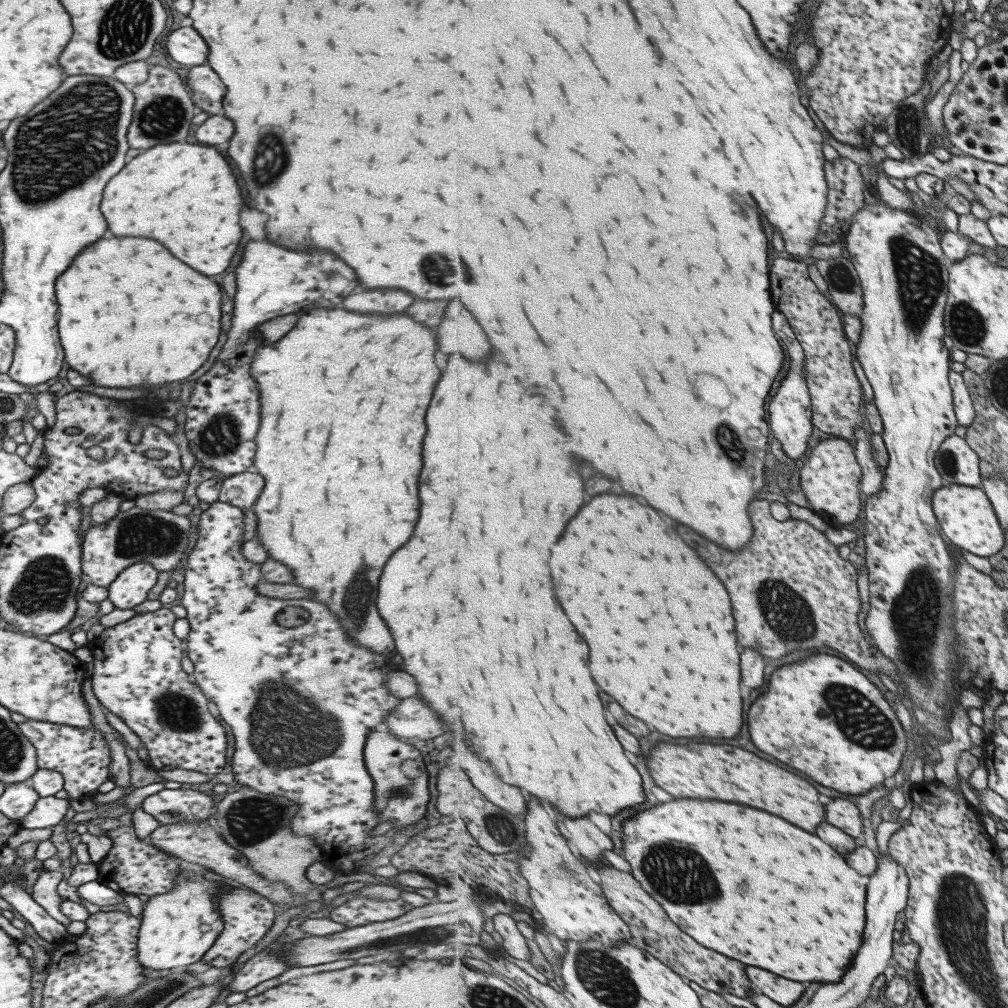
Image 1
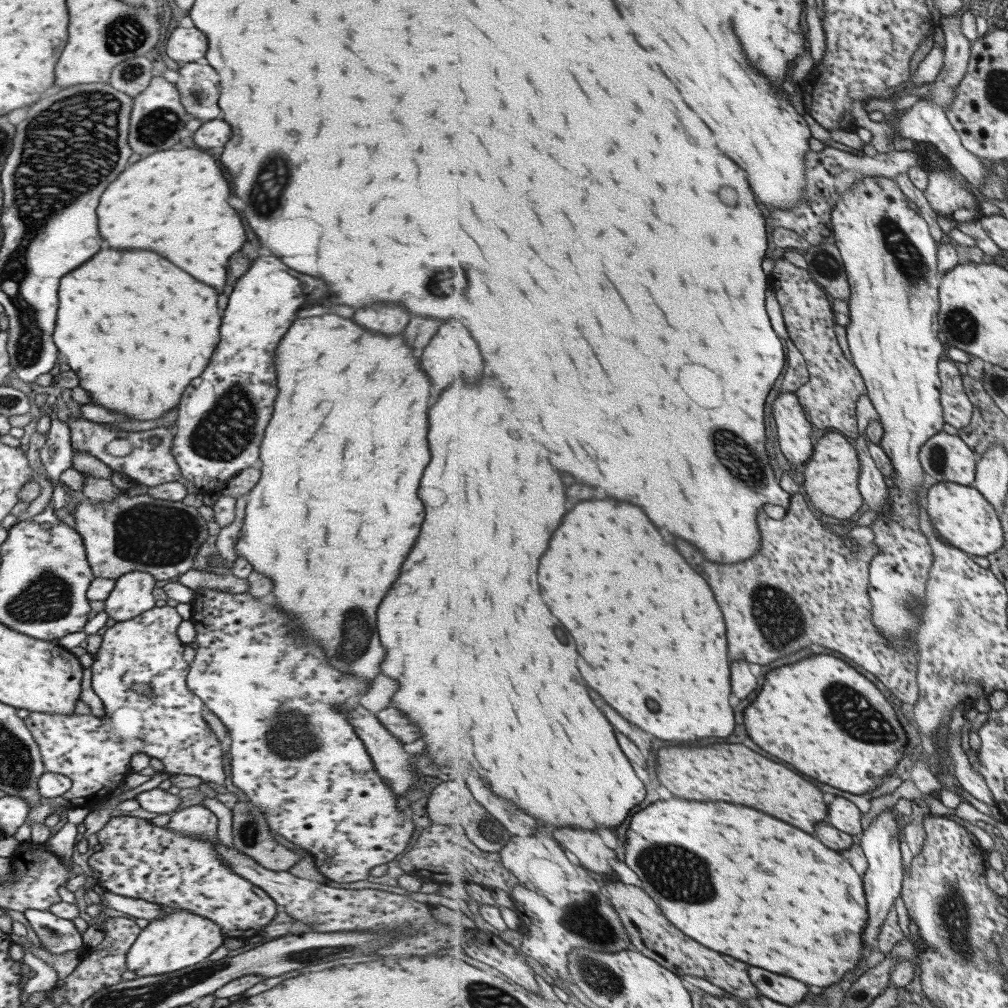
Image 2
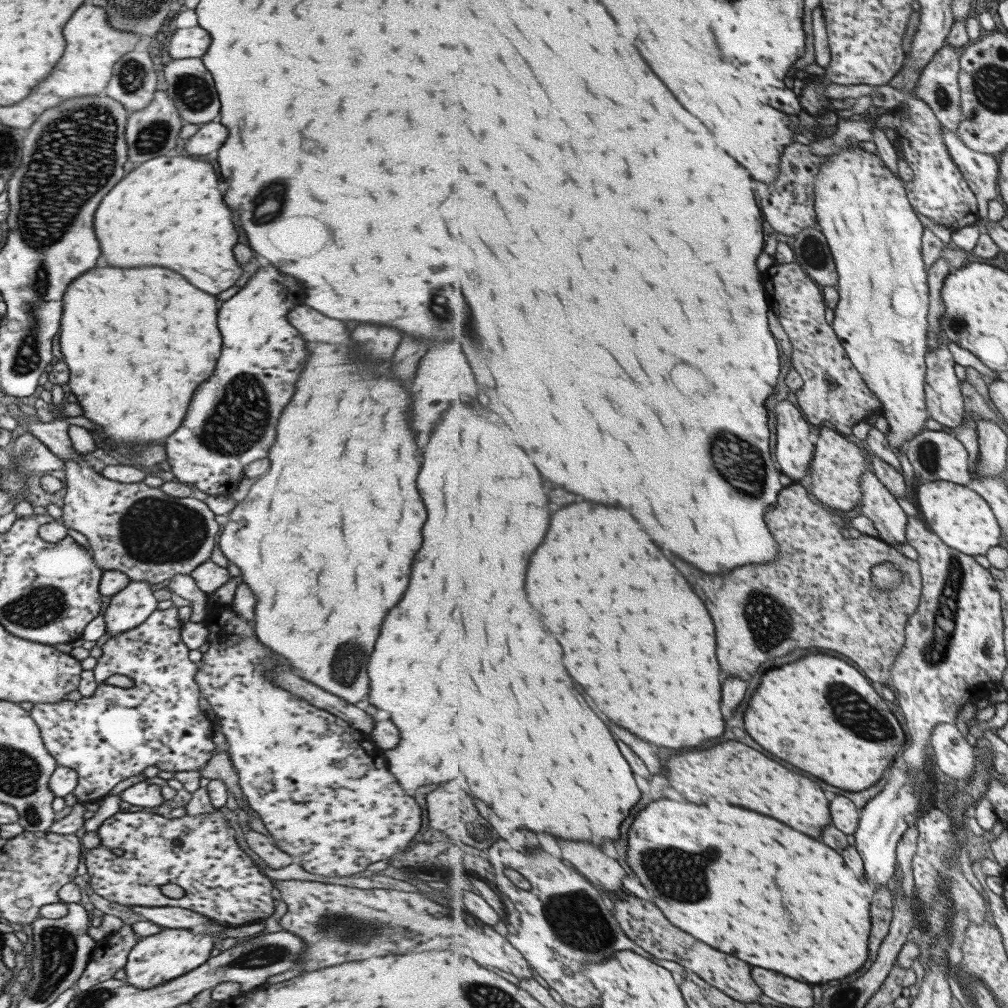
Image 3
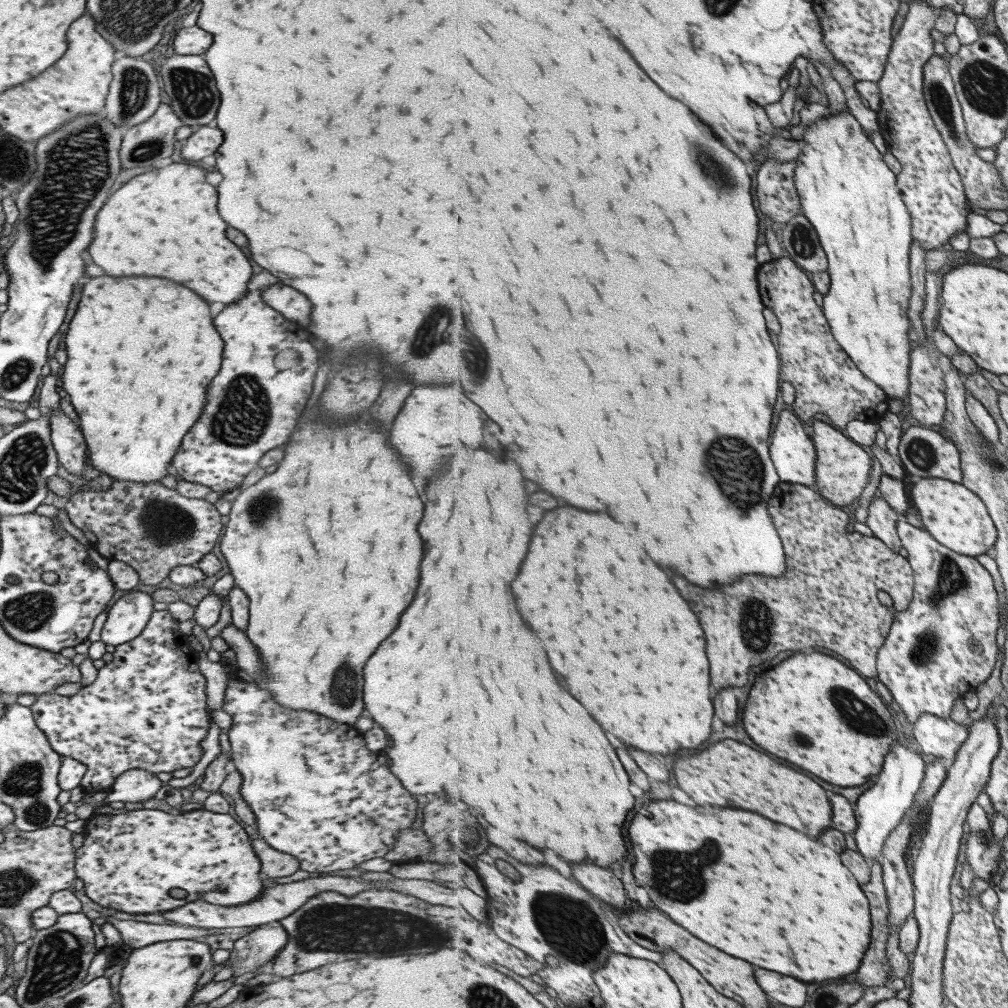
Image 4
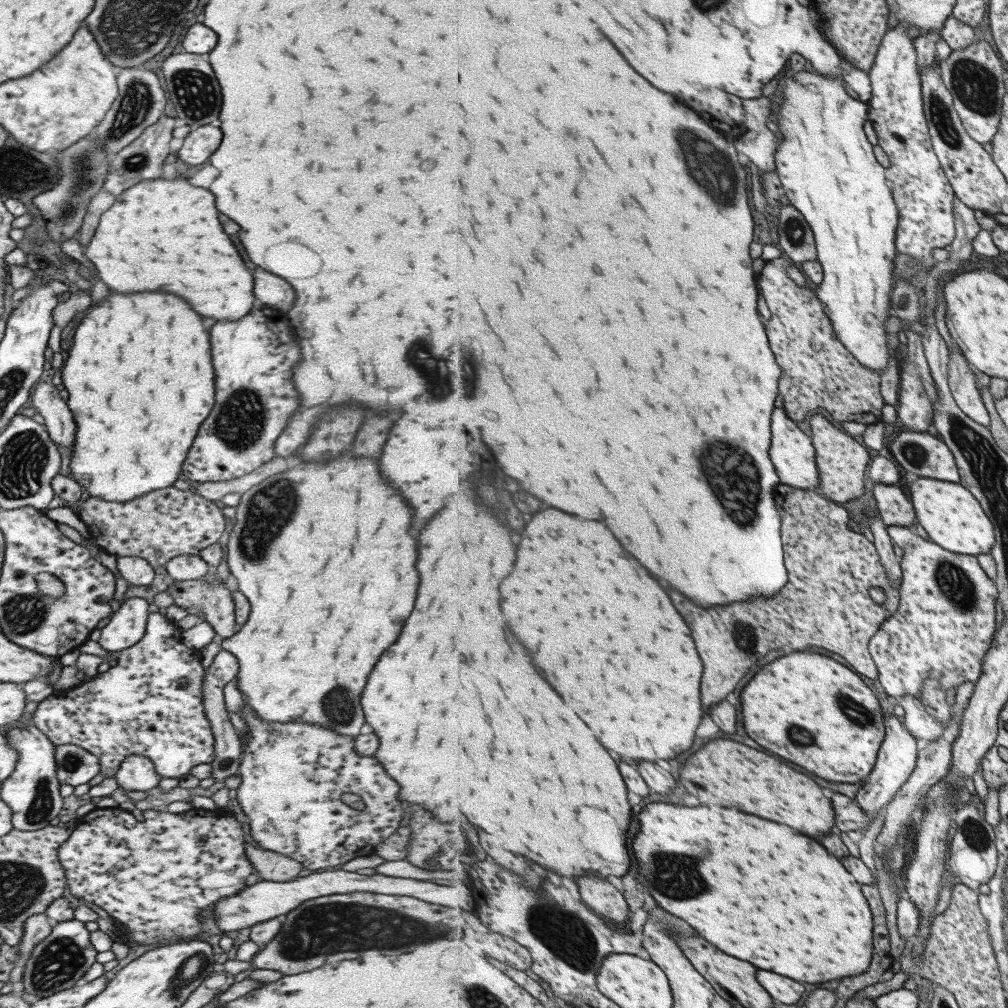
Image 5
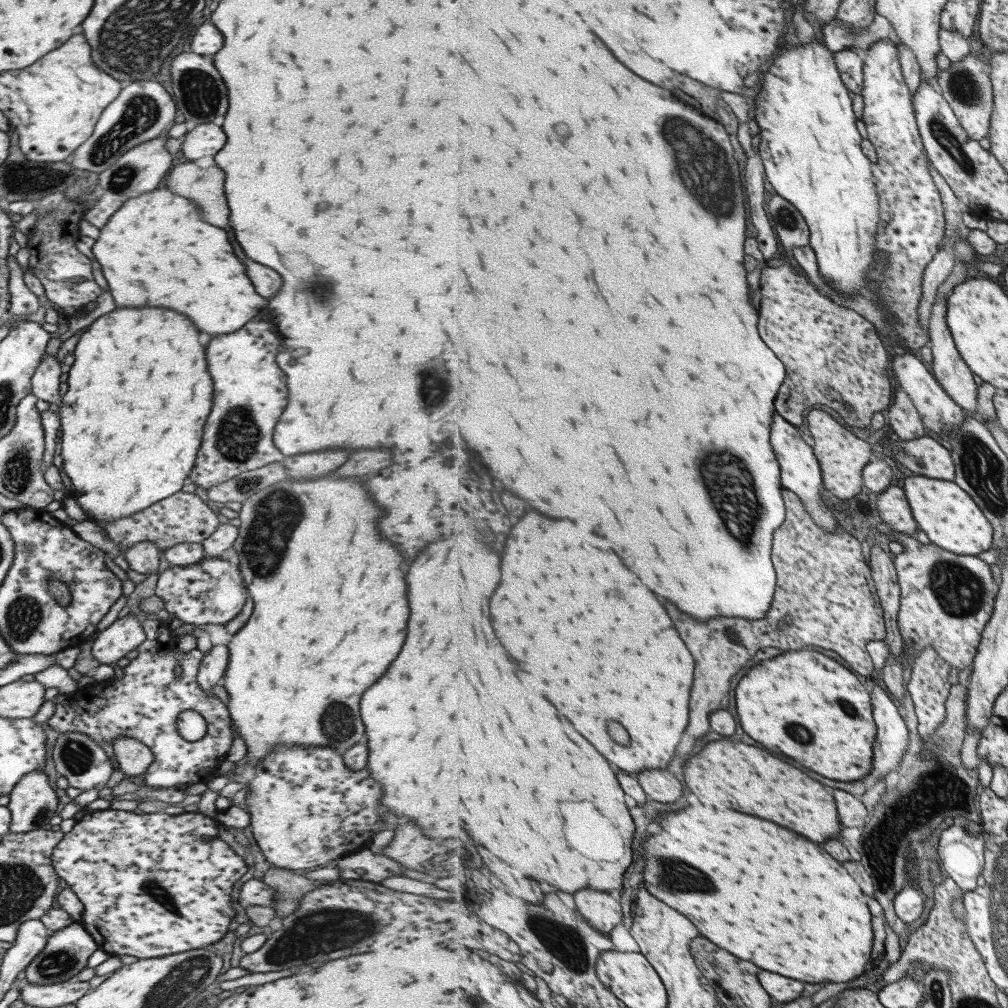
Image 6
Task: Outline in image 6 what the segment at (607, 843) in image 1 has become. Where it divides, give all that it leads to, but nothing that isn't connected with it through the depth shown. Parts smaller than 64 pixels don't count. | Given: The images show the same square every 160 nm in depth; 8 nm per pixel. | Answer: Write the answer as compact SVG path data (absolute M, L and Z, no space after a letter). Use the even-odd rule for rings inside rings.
M581 890L575 896L579 912L603 934L609 934L623 922L623 906L608 892Z

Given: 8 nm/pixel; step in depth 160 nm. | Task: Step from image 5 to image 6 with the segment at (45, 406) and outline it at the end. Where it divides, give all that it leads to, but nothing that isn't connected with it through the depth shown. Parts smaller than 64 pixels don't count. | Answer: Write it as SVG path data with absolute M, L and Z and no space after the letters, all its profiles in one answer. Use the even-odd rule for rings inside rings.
M48 350L46 354L43 354L41 361L39 361L39 365L37 365L37 369L35 369L35 373L31 376L30 393L37 398L37 400L43 401L49 405L46 408L47 411L57 414L57 407L59 407L59 401L61 401L62 398L62 396L57 393L57 386L59 386L59 378L61 378L60 375L63 373L65 368L57 362L55 356L48 356L50 352L51 351Z

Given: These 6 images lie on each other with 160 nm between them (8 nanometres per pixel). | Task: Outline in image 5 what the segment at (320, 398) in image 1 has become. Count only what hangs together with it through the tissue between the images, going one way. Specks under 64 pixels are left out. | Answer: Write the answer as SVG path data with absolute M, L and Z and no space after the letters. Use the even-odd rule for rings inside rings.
M255 272L253 282L253 294L258 304L281 311L291 308L295 294L287 282L269 272ZM345 452L333 460L325 460L325 464L315 461L311 464L300 463L297 466L289 468L284 473L275 474L261 482L260 485L253 486L241 493L235 507L235 524L233 524L227 544L225 544L225 548L227 548L225 562L227 562L231 576L234 576L237 581L239 592L248 600L250 612L242 627L234 632L233 636L223 639L220 647L237 659L237 688L259 718L277 723L313 723L319 727L330 728L338 735L356 737L359 734L359 728L364 723L364 714L359 706L359 694L365 684L365 678L371 672L373 664L377 662L379 654L389 644L393 644L393 640L397 638L397 634L403 626L403 620L409 616L413 602L415 602L417 546L415 546L413 536L409 534L411 508L393 488L389 488L389 484L385 484L385 480L381 480L377 462L371 458L363 458L363 456L357 458L357 456L351 456Z

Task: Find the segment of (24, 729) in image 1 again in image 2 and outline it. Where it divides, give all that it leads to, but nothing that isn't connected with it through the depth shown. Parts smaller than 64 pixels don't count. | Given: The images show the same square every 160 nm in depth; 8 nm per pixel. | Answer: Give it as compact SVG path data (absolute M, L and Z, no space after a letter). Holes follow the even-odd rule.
M168 605L161 607L151 607L147 612L135 616L134 618L129 618L129 620L123 620L116 622L111 627L108 627L101 635L101 643L97 651L94 653L92 658L92 664L90 669L92 672L92 677L90 680L90 687L93 692L101 699L102 705L104 706L104 717L94 720L92 715L79 715L72 712L72 714L65 715L50 715L44 712L30 712L24 718L24 725L29 729L32 739L36 742L38 746L38 751L40 752L40 759L44 768L44 772L59 773L66 776L71 781L71 787L69 787L62 795L71 805L81 806L81 808L95 806L97 803L105 800L105 797L112 793L115 789L123 784L125 777L130 771L129 759L132 754L137 754L137 752L143 752L150 758L157 758L159 762L163 765L163 772L169 774L187 774L187 776L197 776L203 782L213 782L223 785L223 769L221 769L221 755L222 750L220 747L220 742L218 738L213 734L210 726L203 720L201 711L204 706L203 701L195 696L186 687L186 676L188 674L188 664L183 661L183 644L176 635L176 628L182 619L177 615L176 610Z

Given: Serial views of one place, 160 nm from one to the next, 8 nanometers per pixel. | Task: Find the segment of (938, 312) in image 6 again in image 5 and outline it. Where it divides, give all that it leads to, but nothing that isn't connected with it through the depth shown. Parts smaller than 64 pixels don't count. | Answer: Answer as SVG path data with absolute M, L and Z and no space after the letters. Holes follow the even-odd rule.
M961 349L949 352L949 385L959 408L975 422L990 428L992 418L985 407L981 386Z

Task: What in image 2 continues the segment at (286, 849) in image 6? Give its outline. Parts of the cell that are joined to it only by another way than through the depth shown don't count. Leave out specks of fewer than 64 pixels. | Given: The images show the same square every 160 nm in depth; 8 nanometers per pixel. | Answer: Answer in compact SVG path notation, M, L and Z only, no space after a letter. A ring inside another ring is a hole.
M205 587L192 589L193 598L190 602L191 607L191 618L190 621L193 623L195 629L194 641L197 644L197 648L195 648L195 655L193 660L188 664L188 674L186 676L186 687L195 695L198 696L202 701L205 707L207 707L219 720L223 723L223 726L228 730L229 738L230 738L230 759L229 759L229 772L231 772L231 780L232 784L235 785L239 792L243 792L244 796L251 801L256 807L259 807L266 816L265 822L267 822L267 826L270 831L273 833L277 833L279 836L282 836L286 841L293 843L303 850L307 852L314 858L315 868L329 881L333 881L335 883L341 883L347 885L347 883L353 883L357 881L363 881L369 878L369 870L375 866L383 865L389 860L393 860L395 856L401 854L405 848L407 848L407 844L409 844L409 839L411 838L412 832L415 828L413 823L409 821L409 817L407 815L407 811L397 811L397 807L395 807L395 796L388 789L388 786L385 786L385 781L381 780L374 771L373 764L371 762L370 756L367 754L365 747L359 737L355 734L355 731L352 729L351 724L349 724L348 716L346 715L346 710L344 708L343 702L347 700L347 698L358 698L359 695L365 694L366 689L370 686L369 683L366 683L363 679L358 679L355 675L343 675L339 671L336 671L331 665L328 664L328 658L325 656L323 649L316 644L313 644L311 640L291 640L291 628L293 628L293 624L291 624L291 620L281 612L281 610L277 610L277 605L275 603L267 602L263 603L263 600L258 598L253 598L247 596L245 593L241 594L231 594L230 592L221 592L218 590L211 590Z

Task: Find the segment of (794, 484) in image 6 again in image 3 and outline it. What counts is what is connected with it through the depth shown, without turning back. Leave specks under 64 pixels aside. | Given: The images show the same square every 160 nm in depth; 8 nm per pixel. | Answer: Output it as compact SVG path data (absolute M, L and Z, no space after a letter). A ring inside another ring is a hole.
M789 399L778 402L776 455L781 472L788 478L805 478L812 470L816 455L815 444L811 442L810 422L803 422L802 410Z

